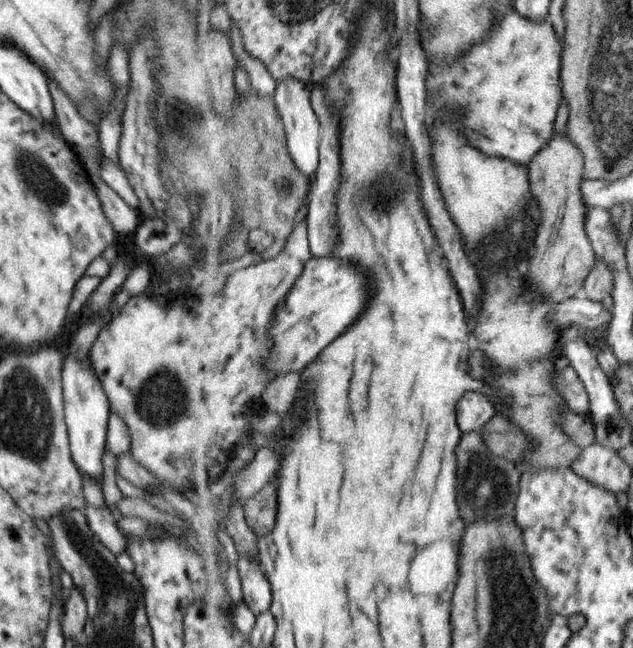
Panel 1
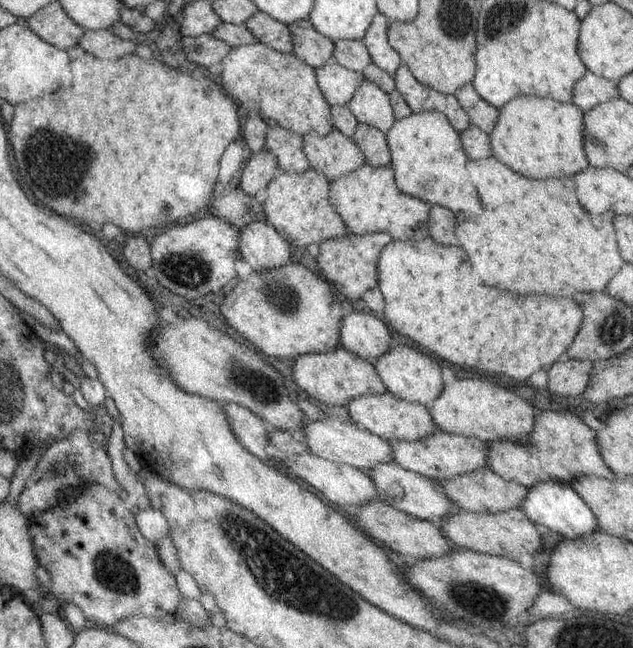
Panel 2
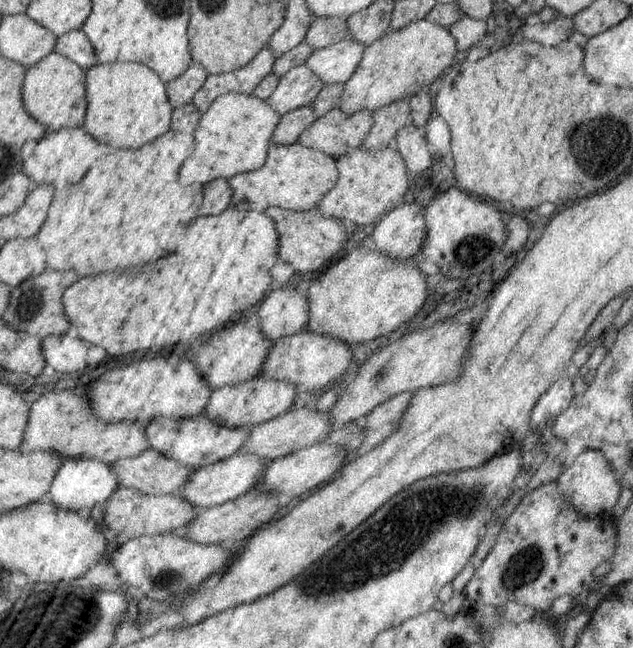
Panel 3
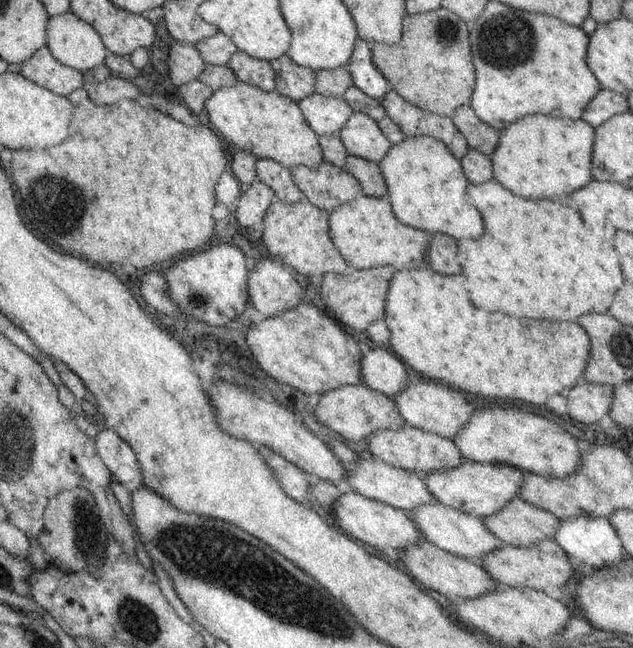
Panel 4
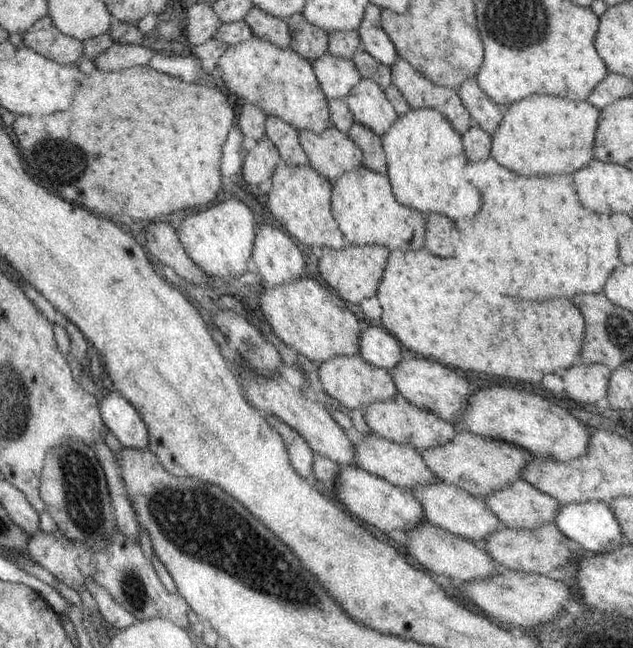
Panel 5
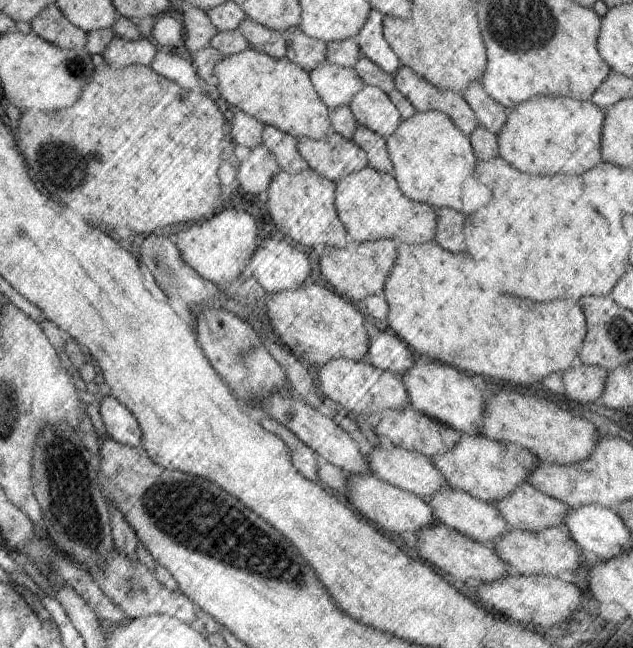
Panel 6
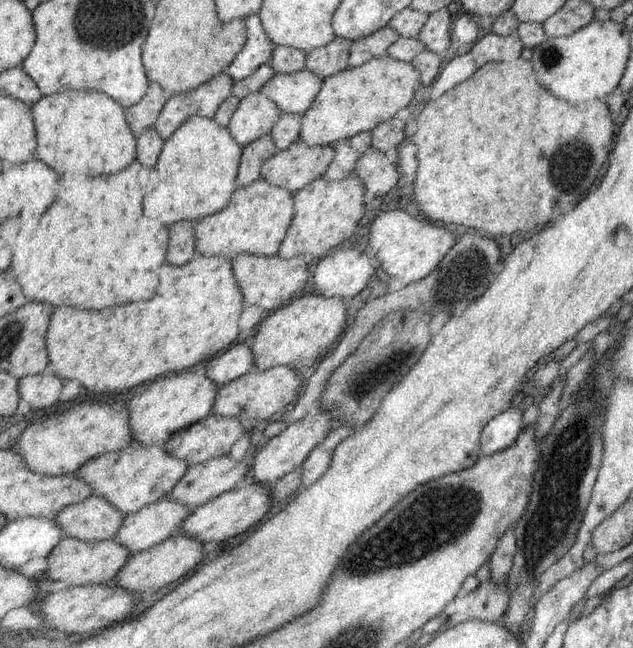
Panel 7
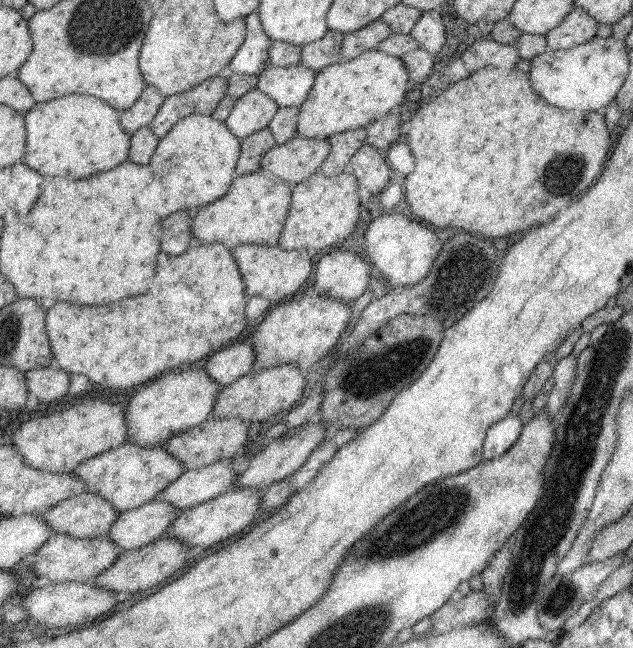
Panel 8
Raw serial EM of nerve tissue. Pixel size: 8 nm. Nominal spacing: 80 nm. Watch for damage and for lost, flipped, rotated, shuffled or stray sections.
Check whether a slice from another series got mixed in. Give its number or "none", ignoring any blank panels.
1

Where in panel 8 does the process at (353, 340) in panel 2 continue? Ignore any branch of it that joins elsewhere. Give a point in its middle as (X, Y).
(228, 365)

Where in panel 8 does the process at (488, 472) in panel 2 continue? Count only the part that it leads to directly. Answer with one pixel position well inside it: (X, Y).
(84, 516)

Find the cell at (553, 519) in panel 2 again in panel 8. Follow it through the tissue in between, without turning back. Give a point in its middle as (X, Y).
(5, 544)

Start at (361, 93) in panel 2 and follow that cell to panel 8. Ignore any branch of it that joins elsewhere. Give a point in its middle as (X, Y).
(252, 112)

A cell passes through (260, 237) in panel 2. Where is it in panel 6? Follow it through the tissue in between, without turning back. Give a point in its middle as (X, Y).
(279, 267)

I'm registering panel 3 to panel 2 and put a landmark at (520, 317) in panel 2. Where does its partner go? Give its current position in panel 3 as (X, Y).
(128, 291)

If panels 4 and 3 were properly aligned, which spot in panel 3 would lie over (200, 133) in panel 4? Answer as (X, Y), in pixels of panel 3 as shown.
(460, 73)

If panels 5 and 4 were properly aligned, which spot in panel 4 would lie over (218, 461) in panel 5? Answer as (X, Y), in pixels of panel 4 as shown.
(218, 494)

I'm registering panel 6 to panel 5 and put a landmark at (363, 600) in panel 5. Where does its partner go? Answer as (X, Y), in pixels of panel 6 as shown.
(361, 591)

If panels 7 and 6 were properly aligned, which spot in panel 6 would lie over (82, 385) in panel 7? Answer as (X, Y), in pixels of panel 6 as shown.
(542, 379)

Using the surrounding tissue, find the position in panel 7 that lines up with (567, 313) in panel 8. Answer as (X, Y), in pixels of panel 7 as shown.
(570, 318)

